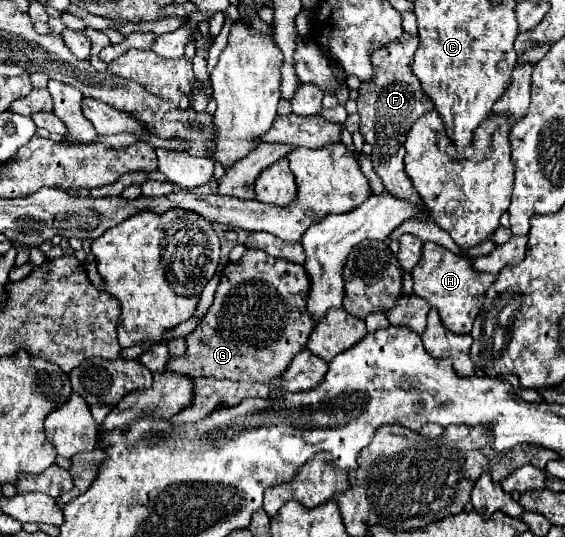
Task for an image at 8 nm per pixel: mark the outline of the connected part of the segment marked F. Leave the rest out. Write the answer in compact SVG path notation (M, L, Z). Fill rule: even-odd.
M402 34L398 40L392 40L390 44L374 50L370 54L370 60L374 64L374 78L362 82L360 96L358 96L358 114L362 118L360 132L364 134L364 140L372 144L372 164L374 172L382 178L386 190L394 196L402 196L404 200L412 200L414 204L420 204L420 196L412 186L412 180L404 172L404 142L406 132L410 130L410 124L418 120L422 114L434 110L432 100L424 94L420 82L412 74L412 62L414 52L418 48L418 36Z

